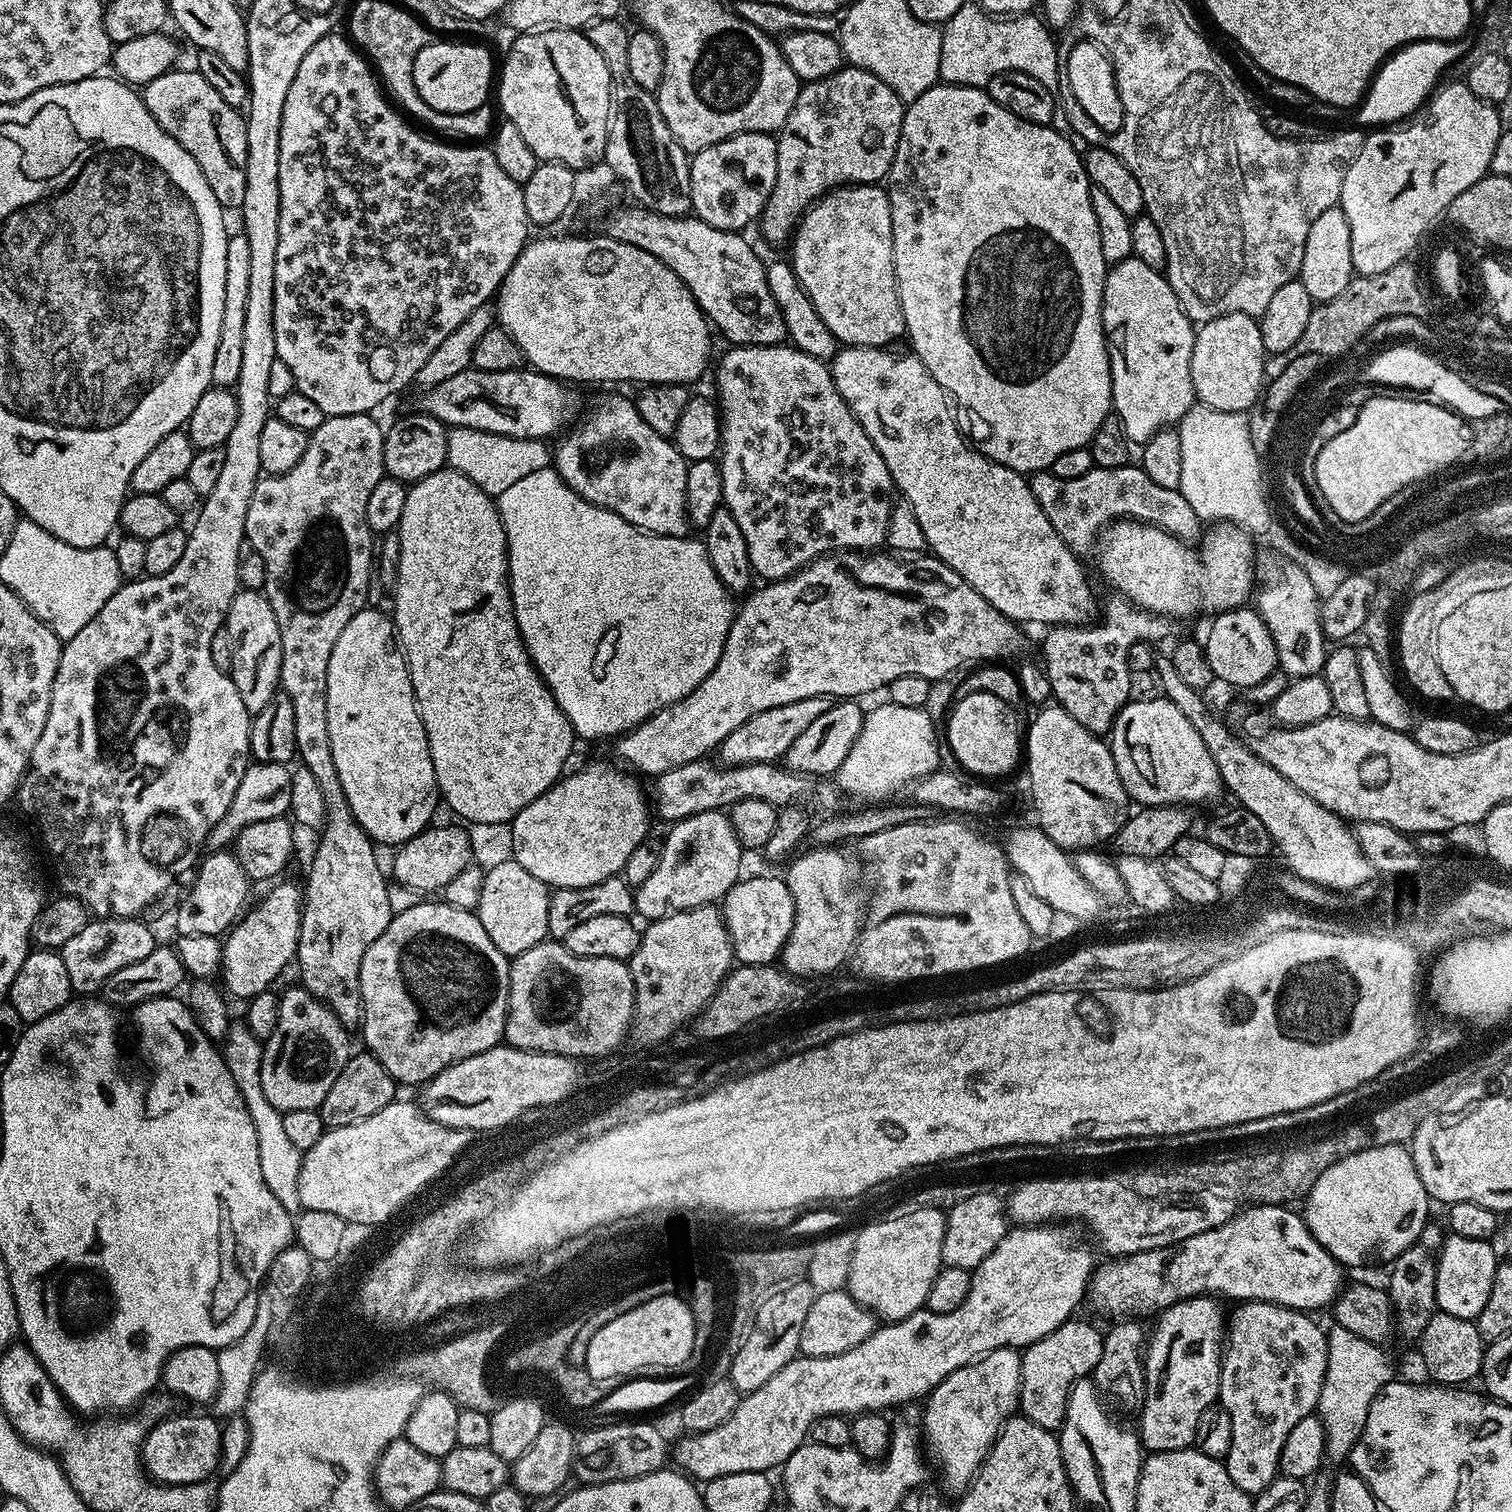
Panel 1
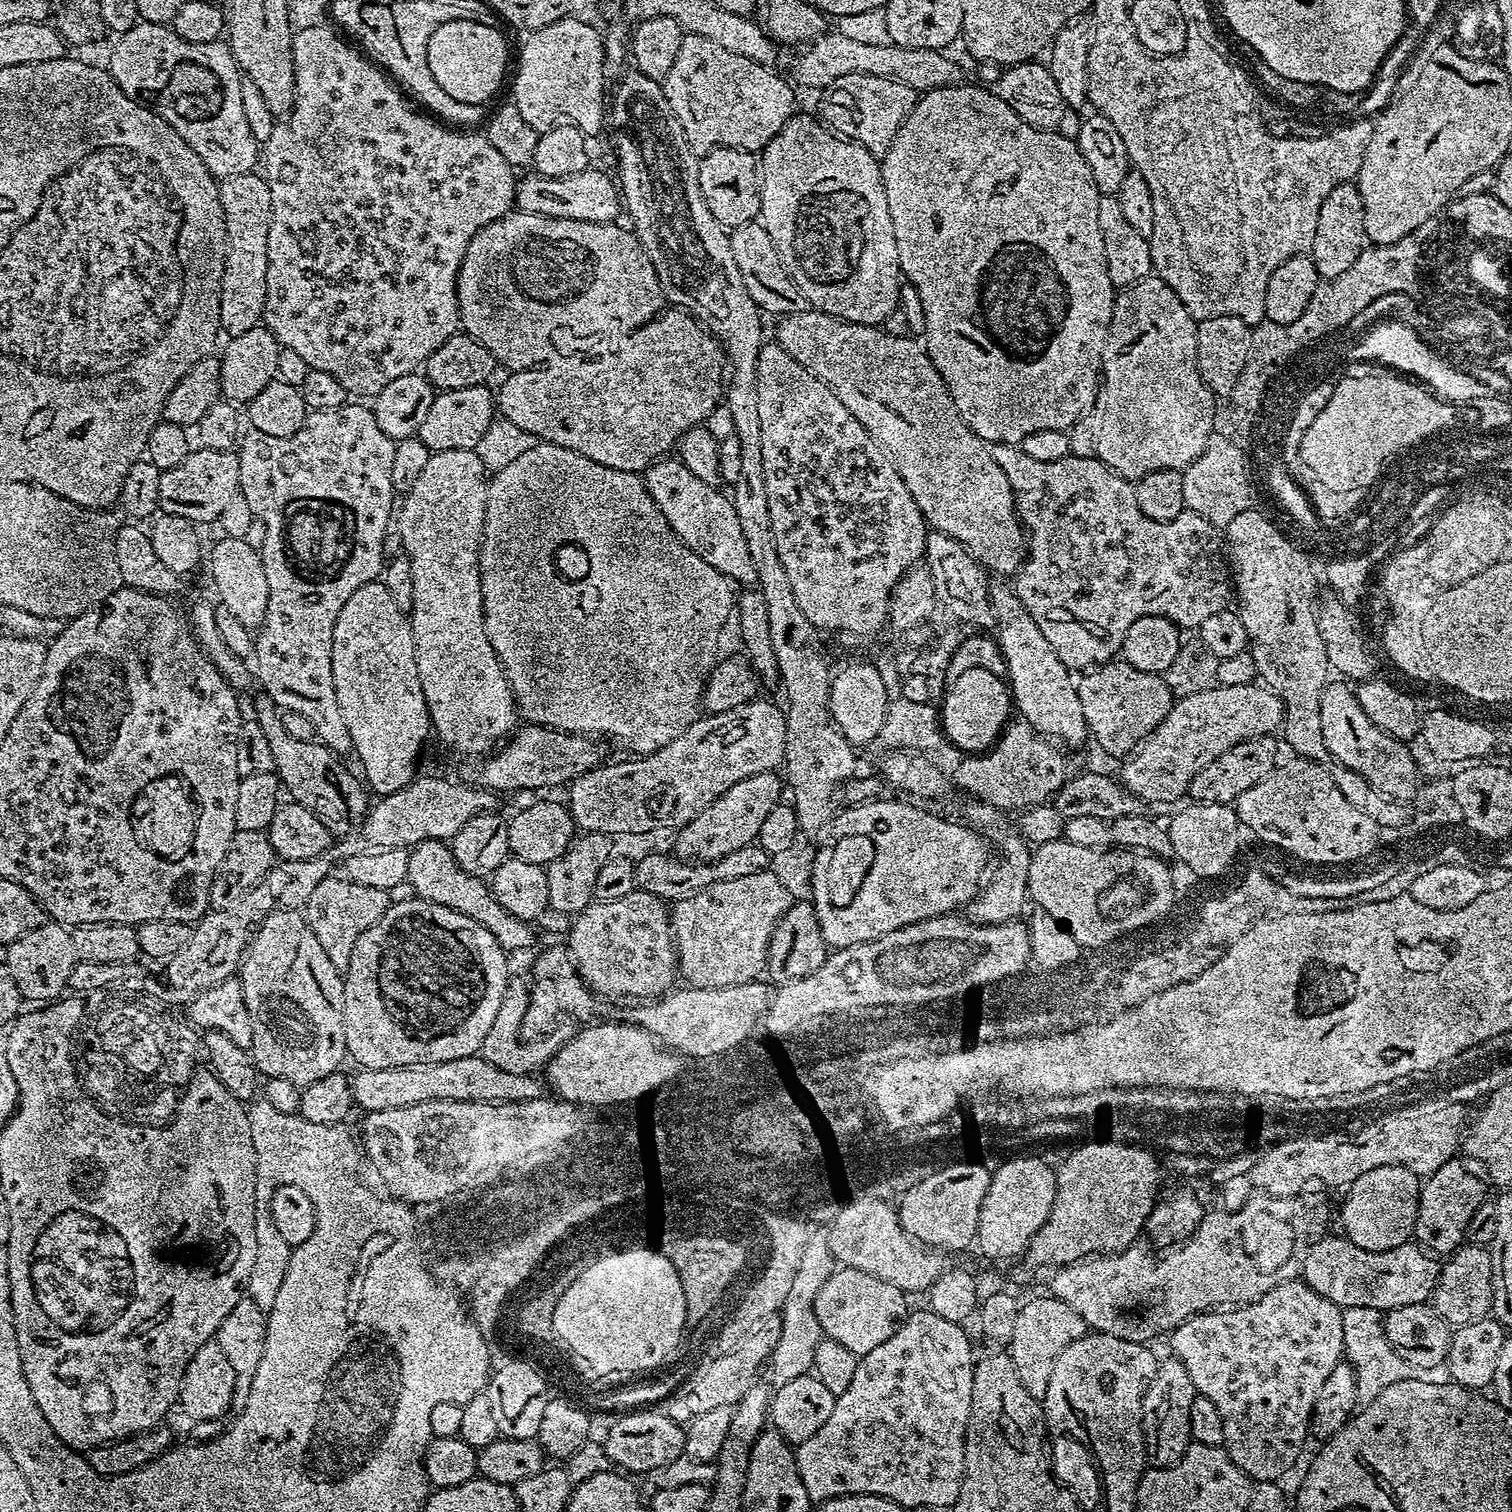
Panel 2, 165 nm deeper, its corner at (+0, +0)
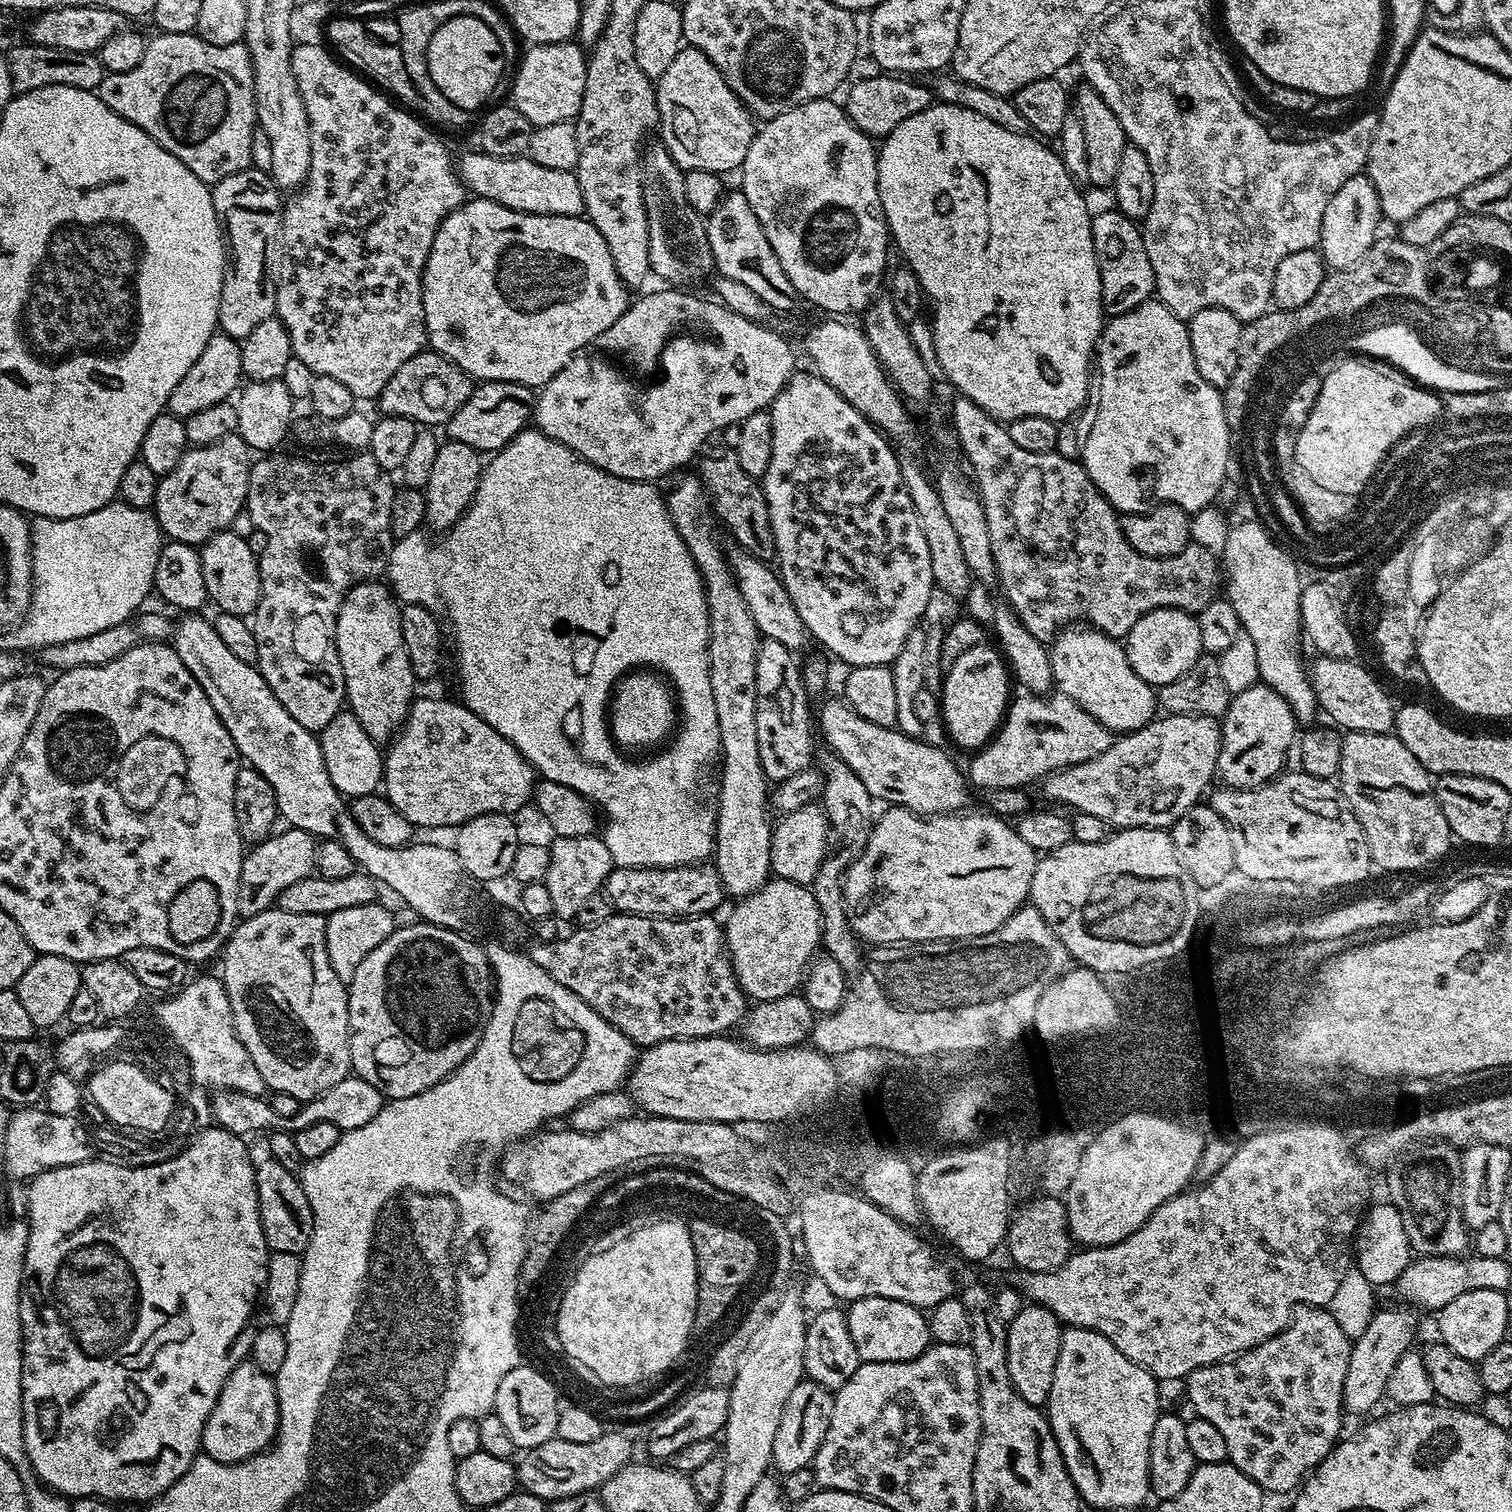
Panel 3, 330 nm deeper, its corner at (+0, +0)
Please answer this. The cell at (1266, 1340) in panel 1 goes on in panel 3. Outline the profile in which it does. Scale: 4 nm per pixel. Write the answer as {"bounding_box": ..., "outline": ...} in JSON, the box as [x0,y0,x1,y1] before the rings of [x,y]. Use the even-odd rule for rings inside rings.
{"bounding_box":[1186,1306,1353,1493],"outline":[[[1301,1306],[1292,1311],[1292,1319],[1288,1327],[1282,1329],[1277,1336],[1270,1337],[1266,1342],[1256,1344],[1248,1352],[1242,1352],[1239,1356],[1233,1356],[1231,1360],[1221,1360],[1218,1364],[1211,1364],[1205,1368],[1199,1368],[1190,1373],[1186,1378],[1188,1384],[1188,1400],[1192,1403],[1192,1408],[1199,1419],[1211,1422],[1213,1426],[1218,1426],[1222,1434],[1222,1439],[1226,1442],[1228,1460],[1246,1478],[1250,1478],[1265,1493],[1288,1492],[1299,1489],[1302,1481],[1316,1469],[1322,1461],[1332,1453],[1341,1439],[1340,1416],[1345,1415],[1344,1411],[1344,1383],[1346,1382],[1346,1370],[1350,1366],[1350,1354],[1352,1353],[1353,1341],[1342,1334],[1342,1326],[1334,1322],[1331,1311],[1324,1306]]]}

